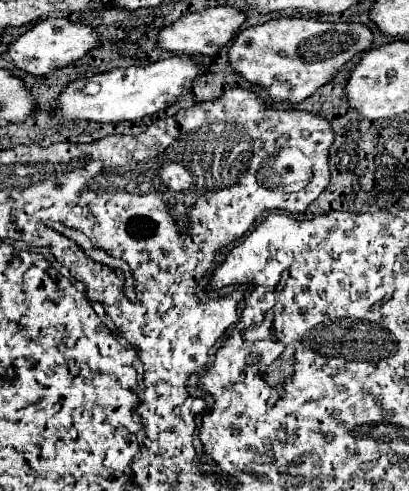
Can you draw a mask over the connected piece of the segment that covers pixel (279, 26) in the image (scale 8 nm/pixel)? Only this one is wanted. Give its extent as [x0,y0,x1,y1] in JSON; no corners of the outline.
[228,17,374,105]

